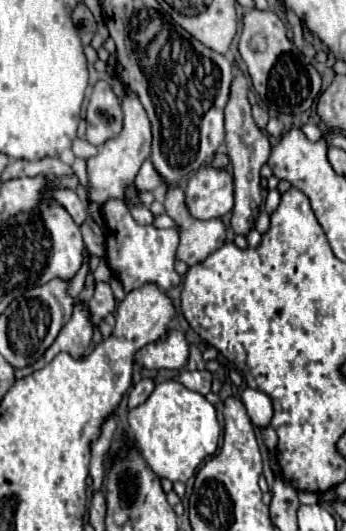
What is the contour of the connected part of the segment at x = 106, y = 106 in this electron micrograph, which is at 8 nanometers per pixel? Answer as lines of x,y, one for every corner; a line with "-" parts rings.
101,80
95,84
89,106
87,106
87,142
101,146
109,138
115,138
123,128
123,112
117,96
109,82

